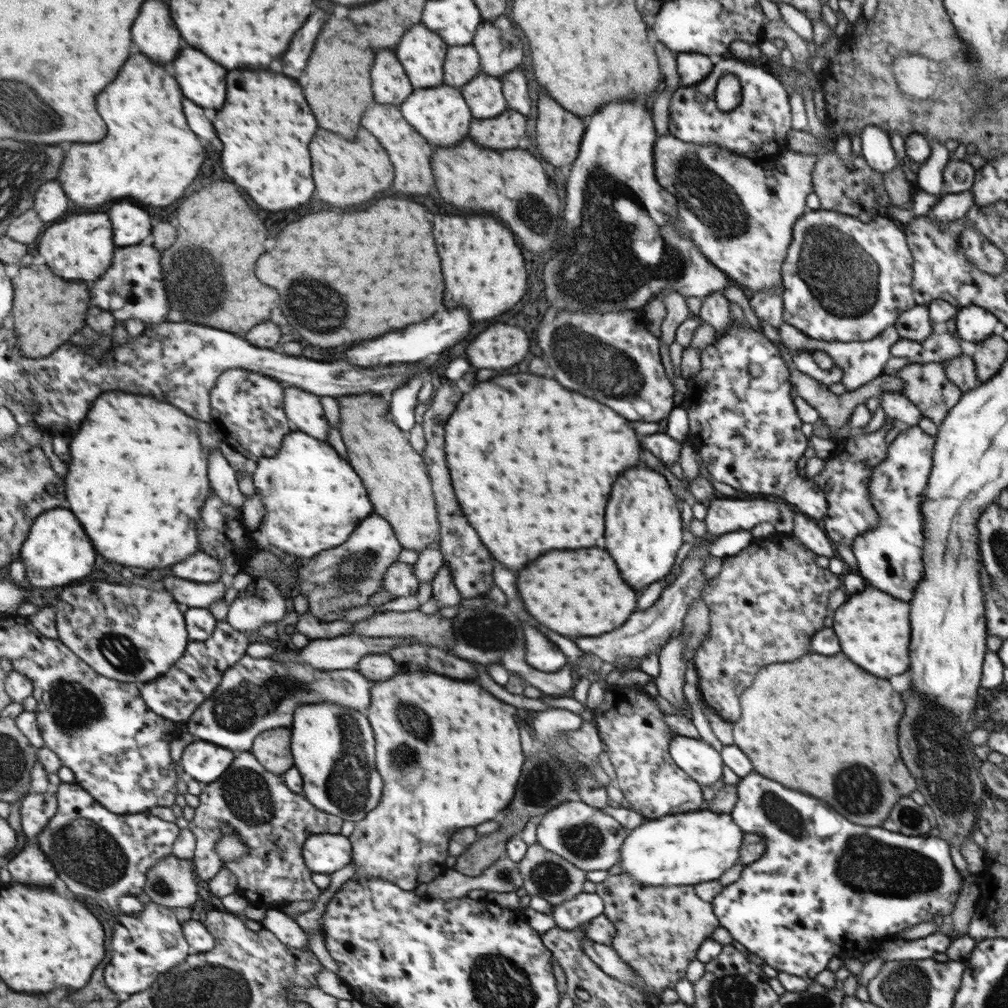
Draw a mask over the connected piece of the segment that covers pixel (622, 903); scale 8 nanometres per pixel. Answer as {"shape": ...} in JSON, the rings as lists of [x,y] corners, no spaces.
{"shape":[[[624,872],[607,875],[601,882],[595,883],[595,892],[602,898],[603,914],[615,927],[615,936],[610,948],[616,956],[627,963],[636,974],[633,988],[639,992],[653,991],[661,994],[662,990],[673,988],[685,974],[685,966],[693,960],[697,946],[700,946],[707,936],[717,928],[717,917],[713,916],[712,905],[709,901],[702,901],[696,895],[691,884],[687,886],[645,886],[639,884],[632,876]]]}

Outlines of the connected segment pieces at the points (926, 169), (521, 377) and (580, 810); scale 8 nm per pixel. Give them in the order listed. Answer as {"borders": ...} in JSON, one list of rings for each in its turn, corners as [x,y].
{"borders":[[[[938,140],[928,141],[930,150],[925,162],[918,166],[915,173],[917,188],[927,194],[940,196],[942,190],[942,172],[945,163],[951,159],[951,152],[947,151]]],[[[509,374],[509,376],[497,376],[497,378],[491,378],[485,382],[477,382],[471,388],[471,392],[463,394],[463,398],[457,402],[457,406],[451,412],[451,416],[447,418],[444,428],[445,462],[447,462],[449,476],[451,476],[451,486],[455,490],[455,498],[459,502],[461,510],[463,510],[467,522],[471,524],[471,528],[481,538],[483,546],[489,550],[489,554],[503,566],[515,568],[515,570],[519,570],[521,566],[535,560],[537,556],[541,556],[547,550],[565,550],[565,548],[575,550],[575,548],[593,546],[595,540],[603,536],[603,510],[605,510],[605,502],[607,502],[609,488],[611,488],[613,480],[623,470],[633,468],[639,462],[639,444],[637,444],[633,428],[629,426],[629,422],[625,418],[617,416],[617,412],[613,412],[611,408],[607,408],[595,400],[589,400],[577,392],[565,390],[551,378],[541,378],[541,376],[533,376],[533,374]]],[[[579,800],[565,802],[543,814],[536,826],[536,843],[570,862],[579,870],[608,870],[620,862],[621,846],[628,834],[611,816]]]]}

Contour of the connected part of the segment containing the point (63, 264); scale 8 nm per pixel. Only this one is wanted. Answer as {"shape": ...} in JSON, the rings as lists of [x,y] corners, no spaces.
{"shape":[[[77,214],[65,222],[53,224],[41,236],[39,252],[45,256],[45,264],[61,278],[69,280],[99,280],[113,262],[113,228],[107,214]]]}

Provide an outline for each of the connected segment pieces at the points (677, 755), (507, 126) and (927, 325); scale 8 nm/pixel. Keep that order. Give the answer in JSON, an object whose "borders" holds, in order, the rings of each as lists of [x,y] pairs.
{"borders":[[[[677,735],[673,739],[673,748],[668,748],[668,753],[673,756],[672,761],[684,770],[700,786],[711,786],[721,776],[721,758],[719,754],[705,742],[694,740],[692,737]]],[[[509,109],[493,118],[473,118],[471,126],[477,144],[485,148],[515,148],[525,132],[525,116]]],[[[919,304],[901,312],[895,329],[899,338],[921,342],[925,341],[927,336],[931,336],[931,325],[928,308]]]]}

